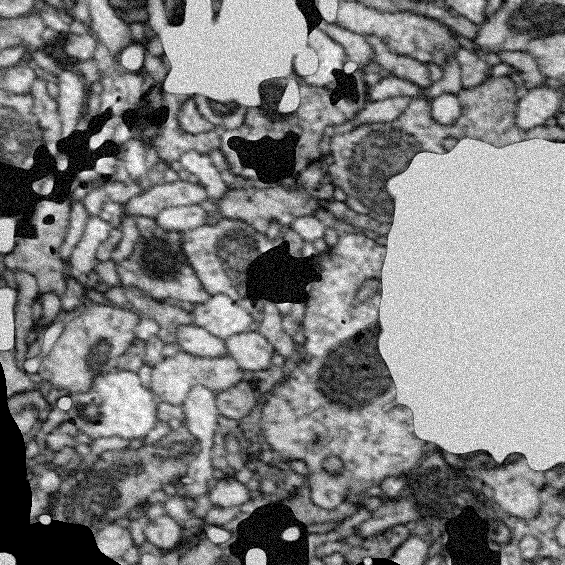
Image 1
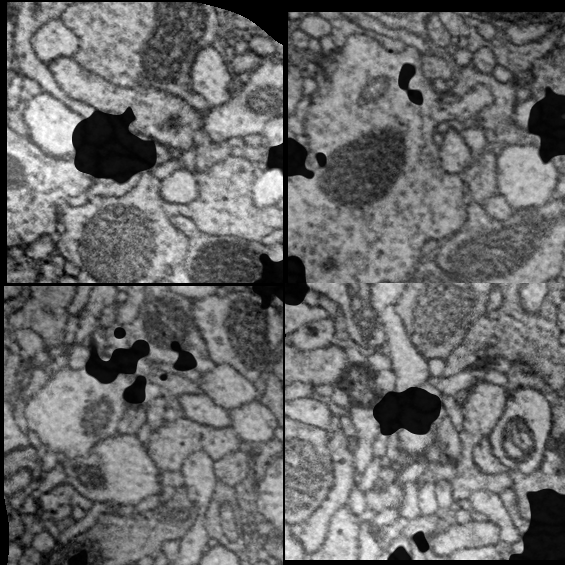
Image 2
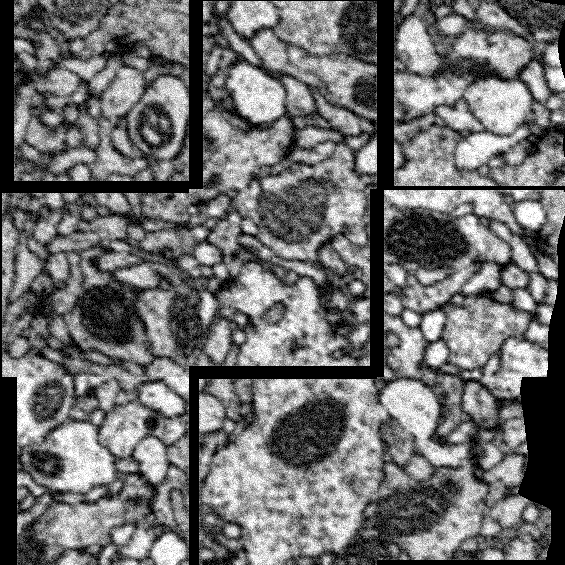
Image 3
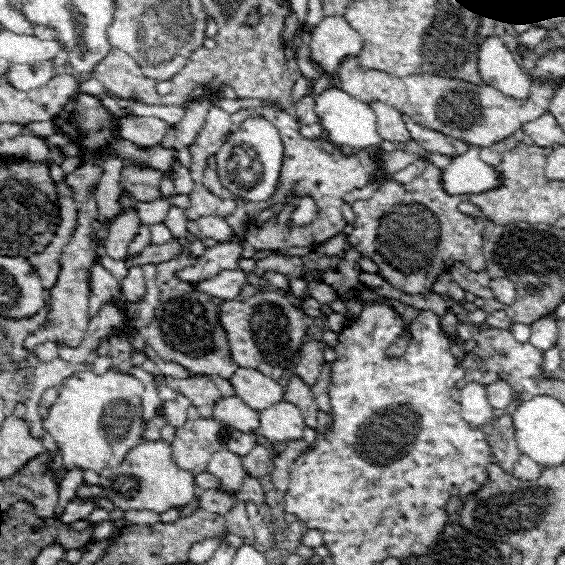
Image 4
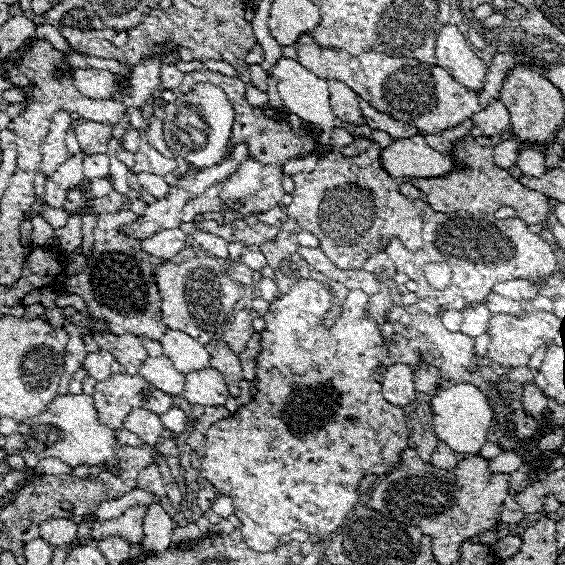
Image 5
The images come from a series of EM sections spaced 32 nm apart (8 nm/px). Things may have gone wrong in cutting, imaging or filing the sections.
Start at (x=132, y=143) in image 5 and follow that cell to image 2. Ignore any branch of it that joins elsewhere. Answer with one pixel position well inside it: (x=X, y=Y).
(x=448, y=436)

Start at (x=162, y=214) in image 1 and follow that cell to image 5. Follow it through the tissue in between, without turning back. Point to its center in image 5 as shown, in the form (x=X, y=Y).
(x=164, y=244)

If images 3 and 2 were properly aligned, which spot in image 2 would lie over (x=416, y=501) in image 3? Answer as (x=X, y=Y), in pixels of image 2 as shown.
(x=498, y=243)

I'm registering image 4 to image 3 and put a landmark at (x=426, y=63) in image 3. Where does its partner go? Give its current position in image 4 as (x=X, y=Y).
(x=509, y=80)

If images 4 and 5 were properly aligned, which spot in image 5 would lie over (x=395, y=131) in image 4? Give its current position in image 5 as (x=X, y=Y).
(x=345, y=106)

